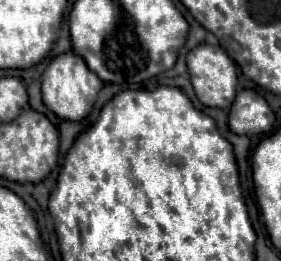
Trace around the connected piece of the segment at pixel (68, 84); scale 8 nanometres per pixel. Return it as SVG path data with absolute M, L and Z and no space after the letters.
M67 52L67 54L57 56L43 72L43 78L41 78L43 104L61 120L81 122L83 118L89 116L101 86L103 86L103 82L99 80L99 76L95 76L95 72L91 72L87 68L85 60L75 52Z

